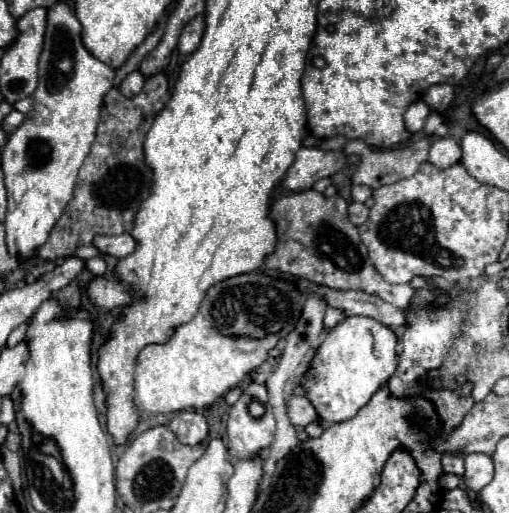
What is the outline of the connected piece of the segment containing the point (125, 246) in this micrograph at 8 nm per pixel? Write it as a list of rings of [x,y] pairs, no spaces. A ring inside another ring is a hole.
[[[123,233],[119,237],[107,237],[107,235],[97,235],[97,239],[93,239],[93,245],[105,253],[105,255],[113,255],[113,257],[127,257],[137,249],[137,241],[133,239],[131,233]]]

